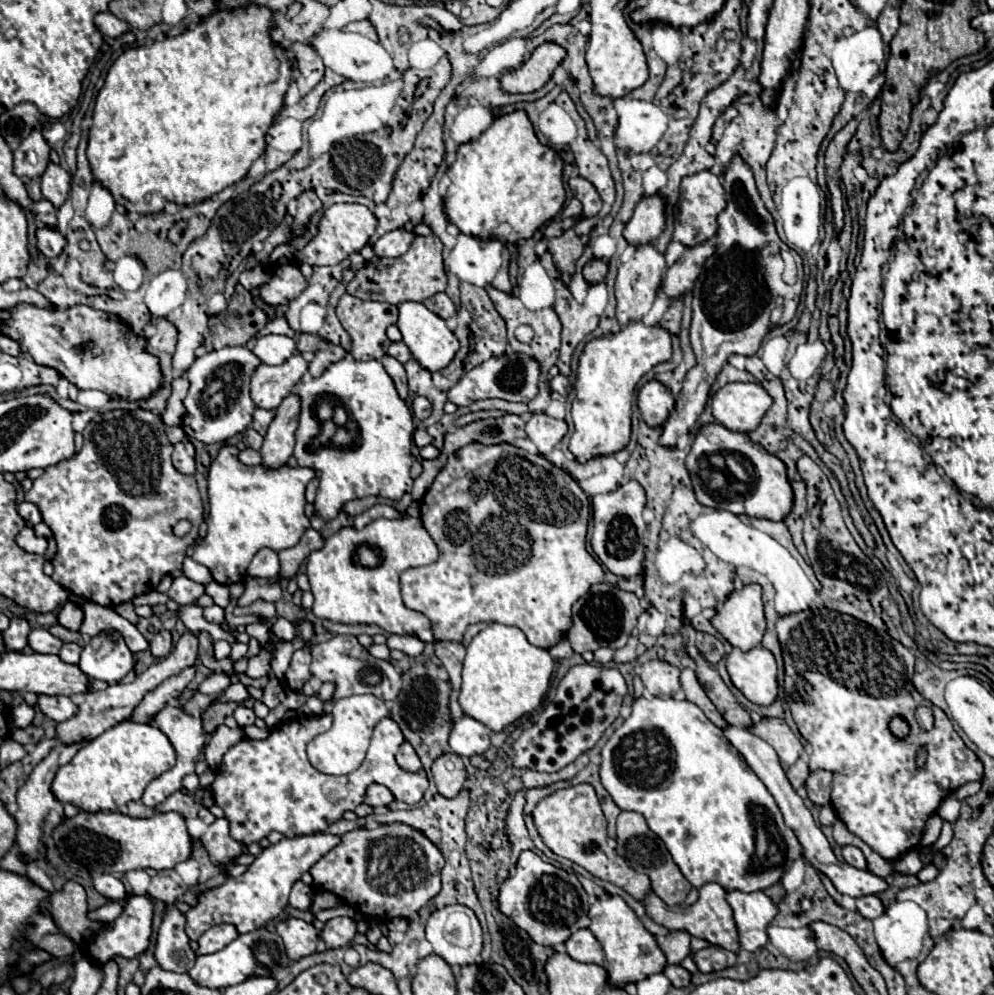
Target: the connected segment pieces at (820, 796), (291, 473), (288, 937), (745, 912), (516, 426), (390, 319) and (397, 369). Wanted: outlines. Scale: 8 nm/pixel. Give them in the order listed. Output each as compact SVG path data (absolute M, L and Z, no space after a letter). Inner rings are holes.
M817 770L817 772L811 772L809 778L807 778L807 794L809 794L809 800L817 806L825 806L829 804L829 794L831 794L831 778L833 774L825 772L825 770Z
M225 444L209 468L207 534L195 548L193 558L207 566L219 584L231 586L243 582L249 562L261 548L275 552L291 548L311 528L305 516L305 486L313 476L315 470L301 466L245 466L239 460L239 448Z
M287 918L277 924L277 934L285 942L285 952L291 960L301 960L305 956L311 956L317 950L317 930L297 918Z
M733 890L727 894L727 902L733 908L741 948L747 952L761 950L769 942L765 928L777 914L777 906L773 904L773 900L763 892L741 894Z
M505 414L501 418L477 420L477 422L455 428L455 432L447 432L445 434L445 446L443 446L437 460L443 468L449 454L453 454L455 450L459 450L471 442L479 442L485 446L503 444L503 442L513 444L517 438L525 438L525 436L527 436L525 434L525 422L519 416L513 418L513 414Z
M343 294L337 306L337 318L341 320L343 328L349 332L351 340L353 340L353 348L351 348L351 356L355 360L379 360L391 340L385 334L385 328L389 324L397 322L397 306L393 304L385 304L385 302L367 302L367 300L359 300L351 294Z
M385 354L383 358L381 358L381 364L385 366L385 370L387 370L387 374L391 376L391 380L395 382L395 388L397 388L397 392L401 394L401 398L409 398L407 396L407 376L405 376L405 368L403 368L403 364L401 362L397 362L393 356L389 356L389 354Z

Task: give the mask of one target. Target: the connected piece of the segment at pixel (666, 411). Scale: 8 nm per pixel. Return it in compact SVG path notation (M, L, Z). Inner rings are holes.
M649 380L639 390L639 396L637 396L639 412L643 420L653 428L661 426L669 418L669 414L673 412L673 404L675 404L675 398L671 390L657 380Z

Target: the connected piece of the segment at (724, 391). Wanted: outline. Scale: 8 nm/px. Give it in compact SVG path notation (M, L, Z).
M729 382L711 398L713 418L733 432L751 432L759 426L773 400L761 384Z

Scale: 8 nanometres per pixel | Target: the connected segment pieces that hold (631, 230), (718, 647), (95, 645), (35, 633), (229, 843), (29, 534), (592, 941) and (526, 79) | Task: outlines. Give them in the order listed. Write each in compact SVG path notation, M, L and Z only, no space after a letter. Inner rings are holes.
M647 196L635 208L633 218L627 222L623 236L631 246L645 246L659 238L665 228L665 202L661 196Z
M697 632L697 648L705 656L705 660L709 664L713 664L713 666L725 656L723 642L719 638L709 636L709 634L703 634L703 632Z
M97 634L97 638L91 638L89 644L83 648L79 668L89 678L117 684L133 670L133 654L125 646L121 634Z
M35 628L29 634L29 646L33 648L33 652L37 654L57 654L63 646L63 642L55 636L49 634L49 630L45 628Z
M217 818L207 828L207 832L201 836L201 842L207 848L211 860L217 864L225 864L243 852L241 844L235 838L231 838L231 834L229 834L229 820L227 818Z
M27 526L25 530L21 530L21 534L17 536L17 544L25 552L35 552L35 554L43 554L47 550L47 540L41 538L41 536L37 536L31 526Z
M577 930L567 942L565 942L567 954L577 962L591 962L597 966L603 966L605 954L601 950L601 944L589 930Z
M545 42L535 48L531 58L517 70L509 70L501 76L501 88L505 92L535 92L545 86L553 74L553 70L563 62L567 52L555 44Z

